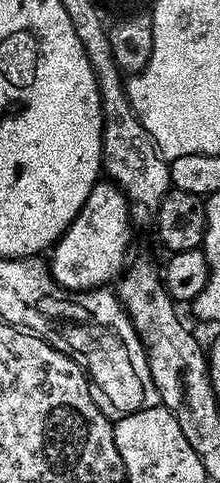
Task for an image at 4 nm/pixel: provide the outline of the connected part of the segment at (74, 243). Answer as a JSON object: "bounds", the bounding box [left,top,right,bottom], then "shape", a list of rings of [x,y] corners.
{"bounds":[47,182,131,294],"shape":[[[98,182],[71,226],[51,249],[47,263],[55,283],[70,293],[81,294],[108,285],[108,280],[116,281],[127,264],[129,216],[131,205],[125,193],[112,182]]]}

